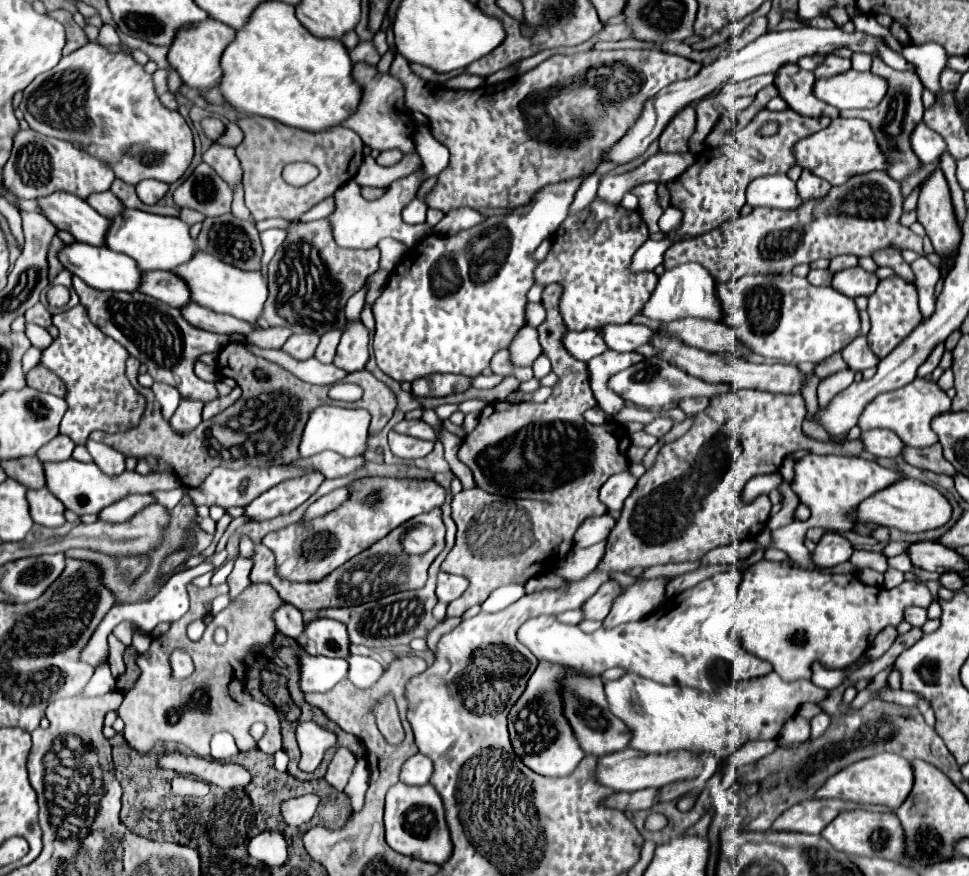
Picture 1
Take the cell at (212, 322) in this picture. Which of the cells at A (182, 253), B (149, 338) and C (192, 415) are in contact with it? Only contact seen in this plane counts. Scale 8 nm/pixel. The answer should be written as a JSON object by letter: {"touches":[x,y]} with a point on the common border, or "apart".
{"A":"apart","B":{"touches":[201,327]},"C":"apart"}

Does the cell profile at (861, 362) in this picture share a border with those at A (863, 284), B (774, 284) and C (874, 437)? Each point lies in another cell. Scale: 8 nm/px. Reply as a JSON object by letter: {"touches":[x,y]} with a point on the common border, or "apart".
{"A":"apart","B":{"touches":[849,342]},"C":"apart"}

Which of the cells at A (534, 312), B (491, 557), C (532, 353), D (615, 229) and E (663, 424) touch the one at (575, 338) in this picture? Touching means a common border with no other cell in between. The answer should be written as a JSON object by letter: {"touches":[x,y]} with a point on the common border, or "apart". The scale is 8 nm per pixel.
{"A":"apart","B":{"touches":[570,351]},"C":"apart","D":{"touches":[585,329]},"E":"apart"}

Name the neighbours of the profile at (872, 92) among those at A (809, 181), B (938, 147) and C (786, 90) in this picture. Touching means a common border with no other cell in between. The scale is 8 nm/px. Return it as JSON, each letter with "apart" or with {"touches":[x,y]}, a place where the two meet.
{"A":"apart","B":"apart","C":{"touches":[821,99]}}

